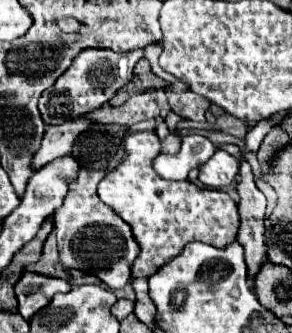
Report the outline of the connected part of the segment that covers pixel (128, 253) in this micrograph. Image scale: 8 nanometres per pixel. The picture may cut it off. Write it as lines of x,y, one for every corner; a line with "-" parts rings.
79,170
79,176
75,182
71,182
71,188
63,200
63,206
59,206
53,214
53,226
55,226
55,234
57,234
57,244
59,244
59,260
63,266
67,268
79,268
85,272
93,272
95,276
99,276
109,288
123,288
129,280
131,280
131,264
133,260
139,256
139,244
135,242
131,228
111,210
107,208
105,202
99,200
97,196
97,184
99,180
105,176
105,170
97,170
97,172
87,172
87,170

